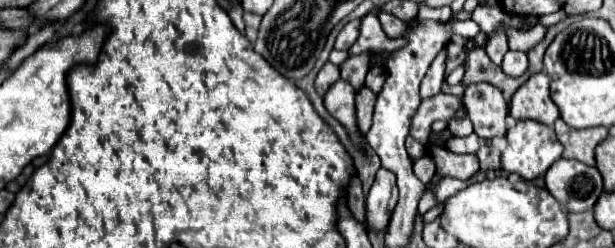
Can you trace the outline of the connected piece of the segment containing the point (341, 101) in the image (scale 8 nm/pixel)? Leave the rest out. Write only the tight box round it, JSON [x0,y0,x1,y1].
[324,80,360,146]

